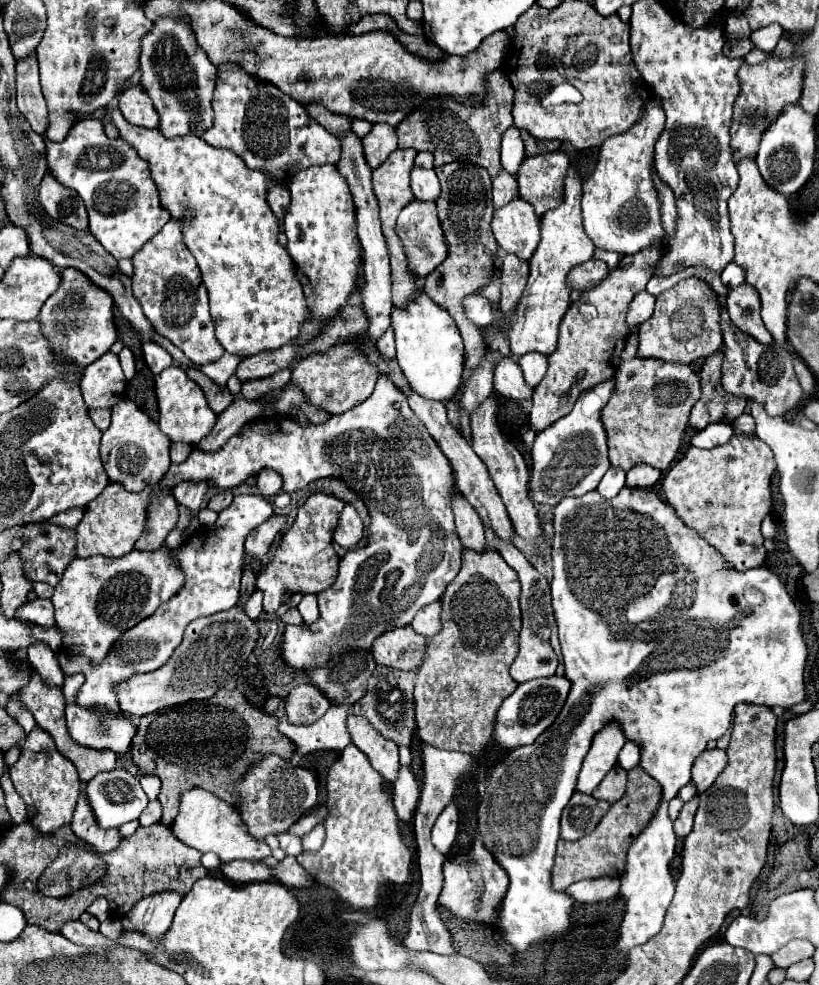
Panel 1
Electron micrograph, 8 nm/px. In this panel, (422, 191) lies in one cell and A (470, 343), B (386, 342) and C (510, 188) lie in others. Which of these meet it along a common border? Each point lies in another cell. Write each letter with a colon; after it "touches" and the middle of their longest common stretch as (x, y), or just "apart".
A: touches (439, 183)
B: apart
C: apart

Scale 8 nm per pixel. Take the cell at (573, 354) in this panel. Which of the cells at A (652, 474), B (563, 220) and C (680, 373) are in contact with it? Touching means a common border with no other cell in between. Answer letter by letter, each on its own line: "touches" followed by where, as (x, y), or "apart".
A: apart
B: touches (558, 330)
C: touches (620, 355)

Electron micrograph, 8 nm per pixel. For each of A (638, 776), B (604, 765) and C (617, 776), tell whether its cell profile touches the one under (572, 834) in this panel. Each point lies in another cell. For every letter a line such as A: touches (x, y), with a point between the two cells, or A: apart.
A: touches (590, 832)
B: touches (583, 792)
C: touches (600, 799)

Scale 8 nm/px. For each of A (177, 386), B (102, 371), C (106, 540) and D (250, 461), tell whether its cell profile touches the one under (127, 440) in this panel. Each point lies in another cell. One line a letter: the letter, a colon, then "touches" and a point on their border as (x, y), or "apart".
A: touches (163, 431)
B: touches (118, 402)
C: touches (127, 489)
D: touches (165, 473)

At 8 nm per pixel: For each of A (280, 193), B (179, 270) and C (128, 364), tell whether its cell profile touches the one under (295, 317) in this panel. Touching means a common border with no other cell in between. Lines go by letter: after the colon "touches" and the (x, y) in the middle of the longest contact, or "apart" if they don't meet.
A: touches (269, 205)
B: touches (202, 281)
C: apart

